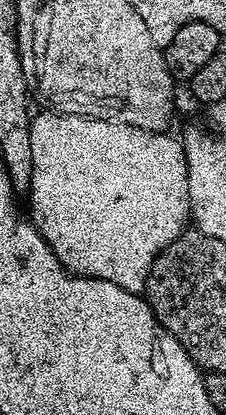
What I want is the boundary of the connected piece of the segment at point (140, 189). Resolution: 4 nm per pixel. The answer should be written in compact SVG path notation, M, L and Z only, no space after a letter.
M33 114L31 124L31 184L27 201L29 201L29 214L34 226L41 231L45 242L55 252L55 256L65 265L71 274L79 274L83 278L98 278L99 280L111 280L111 284L119 284L132 294L141 294L145 288L145 281L149 275L149 269L154 260L159 256L167 244L174 242L177 237L184 234L190 225L190 215L187 194L187 160L185 159L185 147L180 141L172 138L172 133L158 132L156 130L144 130L138 126L129 126L120 120L108 118L87 118L80 114Z

